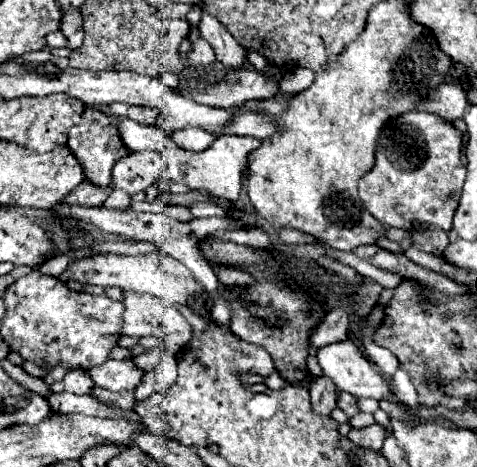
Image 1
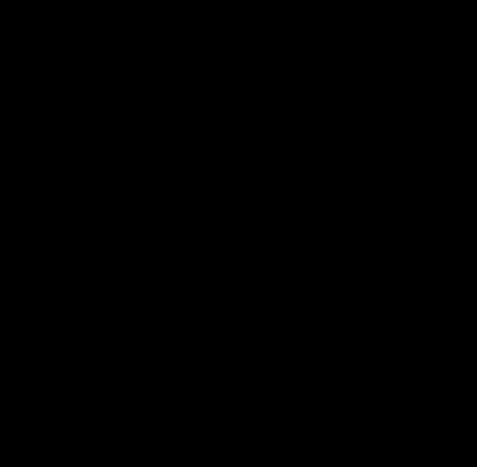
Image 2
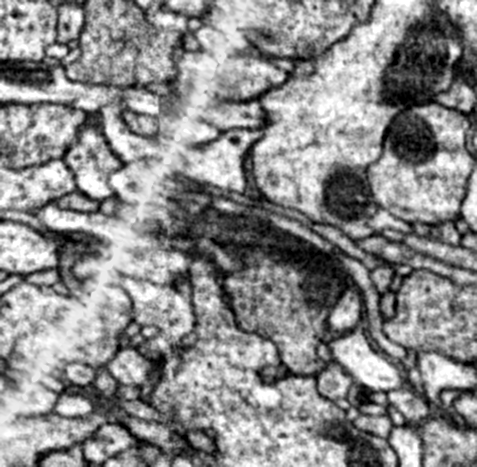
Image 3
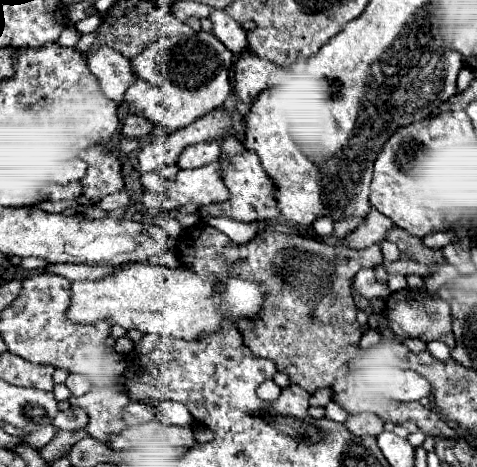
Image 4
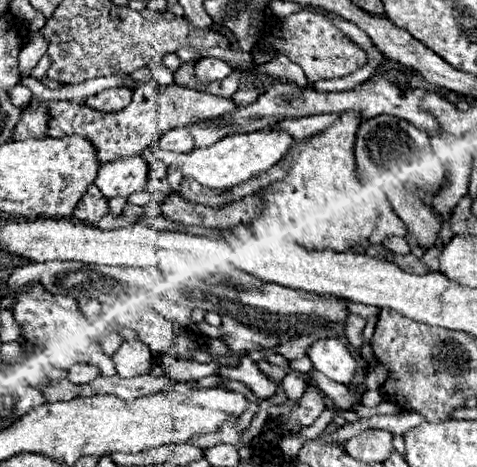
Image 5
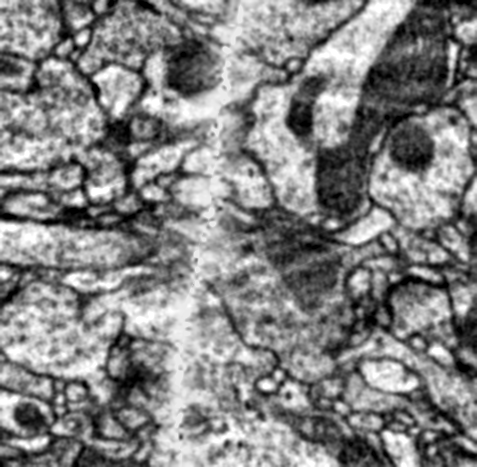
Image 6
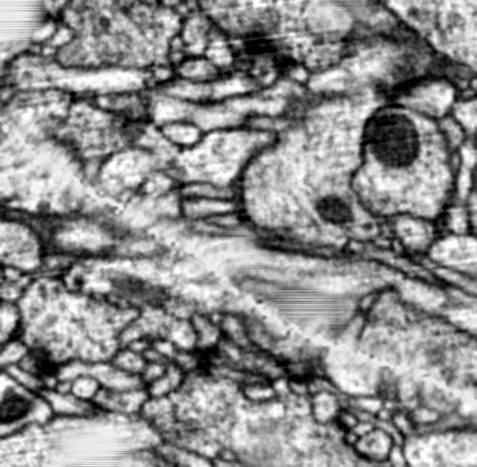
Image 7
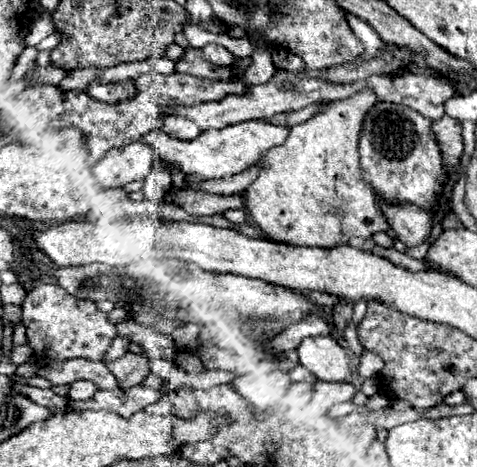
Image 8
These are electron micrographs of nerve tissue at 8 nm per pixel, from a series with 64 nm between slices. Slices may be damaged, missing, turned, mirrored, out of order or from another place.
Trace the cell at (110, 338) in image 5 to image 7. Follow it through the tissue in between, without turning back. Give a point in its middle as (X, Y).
(153, 322)

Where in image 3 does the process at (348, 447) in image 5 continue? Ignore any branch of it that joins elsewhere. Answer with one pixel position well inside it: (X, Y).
(381, 426)

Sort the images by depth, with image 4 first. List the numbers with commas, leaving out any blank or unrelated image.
4, 6, 3, 1, 7, 8, 5

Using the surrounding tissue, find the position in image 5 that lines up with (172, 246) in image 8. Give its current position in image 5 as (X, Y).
(175, 261)

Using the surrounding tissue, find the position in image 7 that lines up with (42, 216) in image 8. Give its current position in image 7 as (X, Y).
(42, 212)

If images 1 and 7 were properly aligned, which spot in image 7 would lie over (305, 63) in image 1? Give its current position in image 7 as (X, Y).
(297, 59)

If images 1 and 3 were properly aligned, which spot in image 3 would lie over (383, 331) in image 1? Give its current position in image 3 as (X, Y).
(389, 322)

